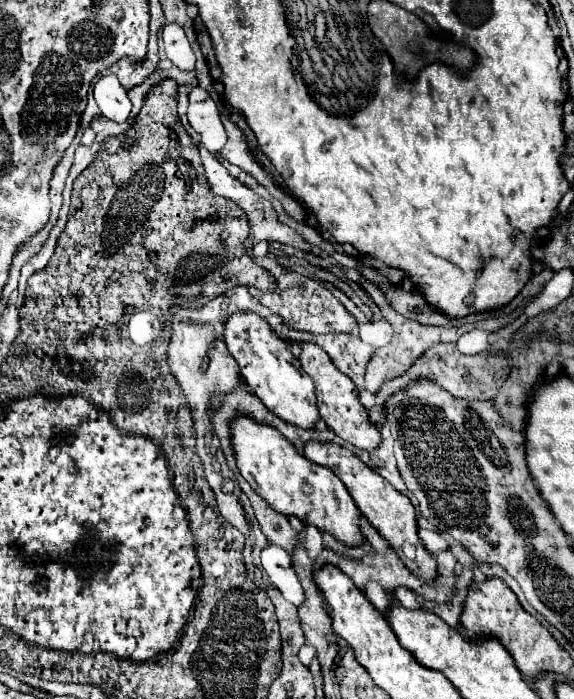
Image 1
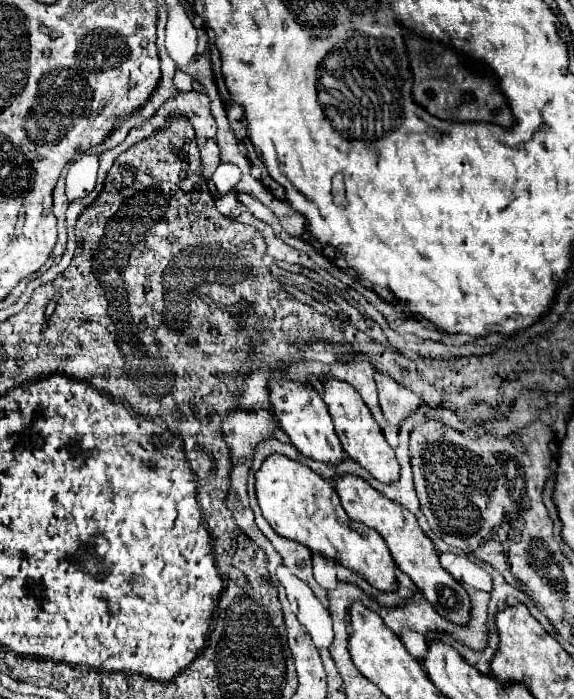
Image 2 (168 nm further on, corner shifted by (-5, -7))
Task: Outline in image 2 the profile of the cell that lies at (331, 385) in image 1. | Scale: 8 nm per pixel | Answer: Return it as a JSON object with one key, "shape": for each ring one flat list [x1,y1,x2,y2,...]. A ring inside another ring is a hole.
{"shape":[[328,375,324,381,322,381,322,399,332,415,332,421,334,421,334,427,336,427,336,435,338,439,342,441,342,447,344,451,354,459,358,461,362,467,366,467,378,481,382,483,394,483,398,479,398,471,400,471,400,465,396,461,396,455,394,455,394,449,388,445,388,441,384,439,382,431,380,431,380,425,374,421,372,413,368,411,366,403,360,399,360,395,354,391,352,385]]}

